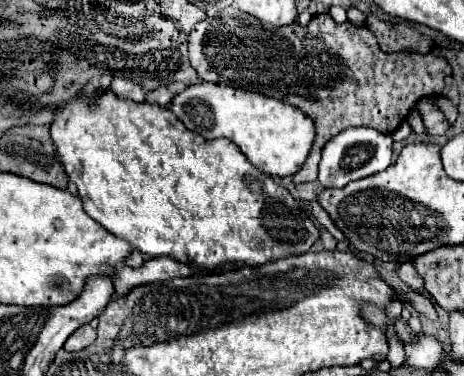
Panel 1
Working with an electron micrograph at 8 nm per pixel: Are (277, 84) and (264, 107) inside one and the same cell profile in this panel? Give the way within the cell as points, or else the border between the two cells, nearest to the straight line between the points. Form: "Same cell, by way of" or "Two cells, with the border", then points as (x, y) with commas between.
Two cells, with the border (231, 86), (235, 89), (257, 92), (258, 94), (275, 98), (280, 100), (280, 102), (290, 104), (295, 109), (305, 112), (306, 115)

